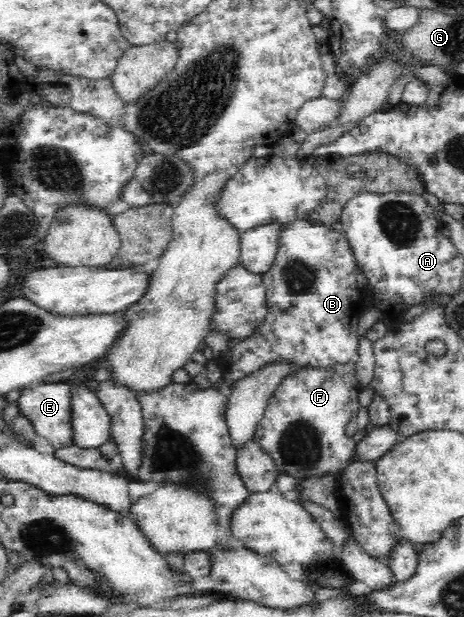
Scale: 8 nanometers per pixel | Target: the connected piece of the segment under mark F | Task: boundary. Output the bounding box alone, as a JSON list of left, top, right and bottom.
[252,362,360,478]

